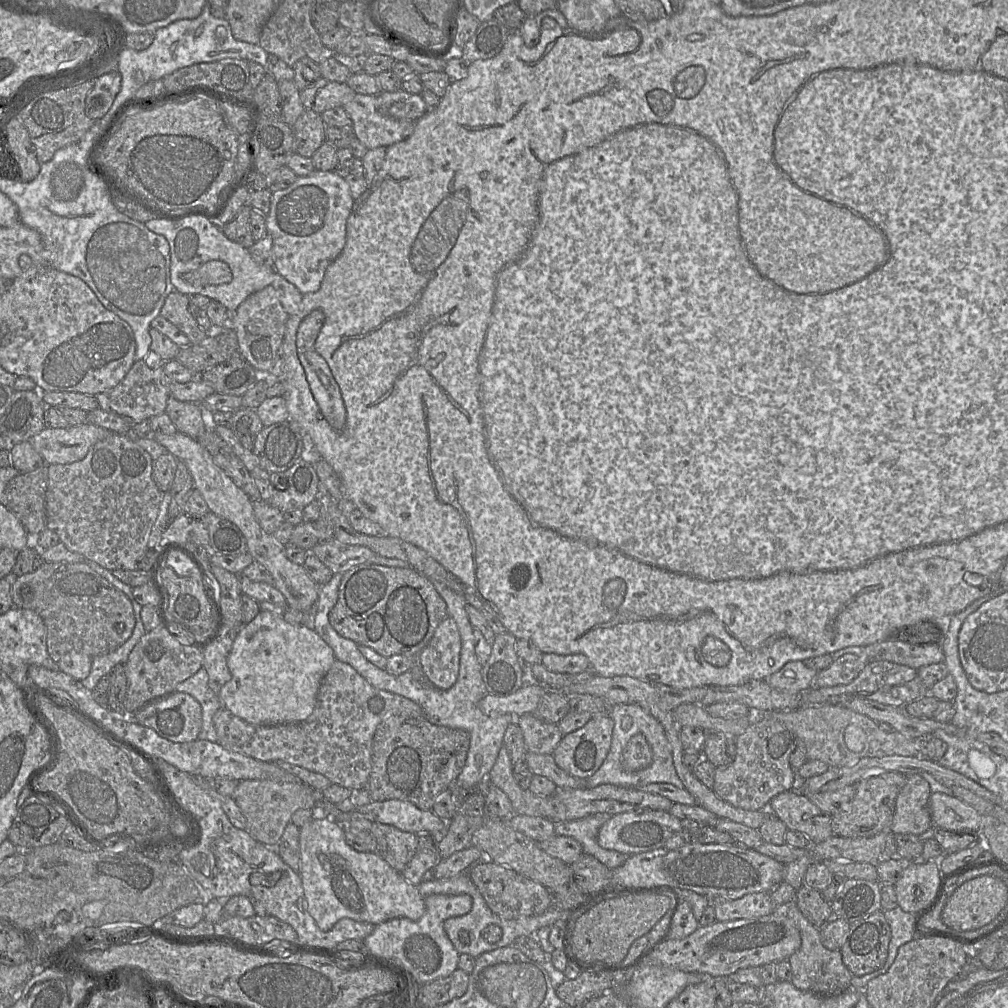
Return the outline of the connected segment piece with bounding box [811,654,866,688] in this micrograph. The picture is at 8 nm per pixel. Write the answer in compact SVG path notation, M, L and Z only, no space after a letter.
M845 654L832 664L818 672L812 681L811 688L831 687L848 684L865 668L866 662L854 654Z

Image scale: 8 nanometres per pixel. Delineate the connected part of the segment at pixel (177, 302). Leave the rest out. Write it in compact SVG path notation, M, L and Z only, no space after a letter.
M178 291L171 292L165 299L161 316L173 323L190 340L192 345L201 343L208 337L189 310L190 296Z

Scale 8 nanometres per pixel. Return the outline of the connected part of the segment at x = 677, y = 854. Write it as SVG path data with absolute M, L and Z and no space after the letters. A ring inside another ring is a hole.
M690 842L680 848L669 850L666 847L630 855L619 867L612 869L613 883L627 886L651 886L667 884L677 889L691 890L710 899L724 897L736 900L747 894L771 892L784 881L783 863L741 845L699 844Z

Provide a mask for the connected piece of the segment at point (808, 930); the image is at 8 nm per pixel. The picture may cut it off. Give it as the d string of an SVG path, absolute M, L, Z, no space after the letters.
M796 903L785 907L783 913L794 922L801 937L800 948L788 959L792 967L792 983L802 991L814 993L819 996L834 996L848 991L854 977L842 961L840 951L831 951L821 942L820 930L813 926L801 913Z

